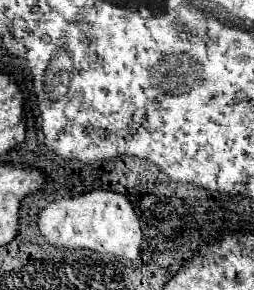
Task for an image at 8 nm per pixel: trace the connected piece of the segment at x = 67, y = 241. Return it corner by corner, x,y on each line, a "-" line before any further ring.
95,191
89,193
89,197
65,197
63,201
53,201
39,209
37,227
43,239
61,251
87,249
123,259
139,257
141,227
135,223
135,211
129,199
115,191

